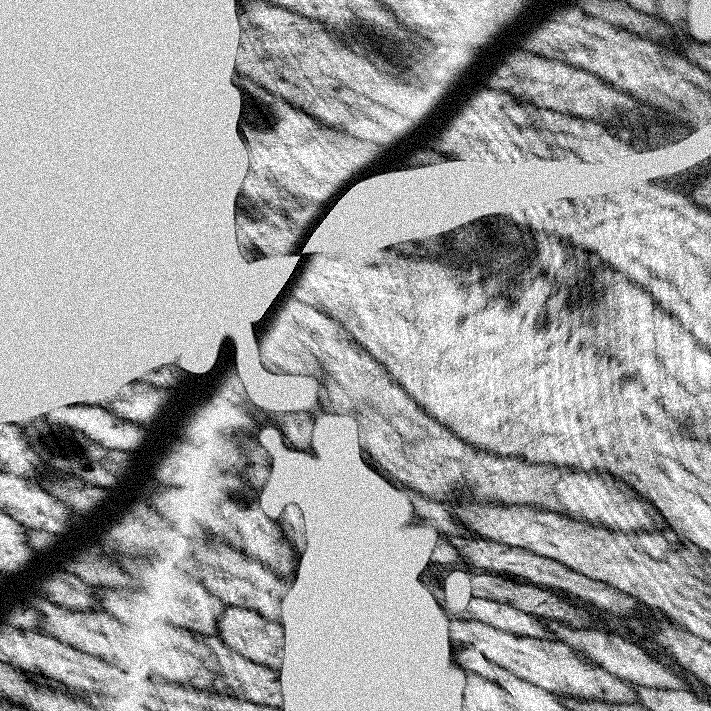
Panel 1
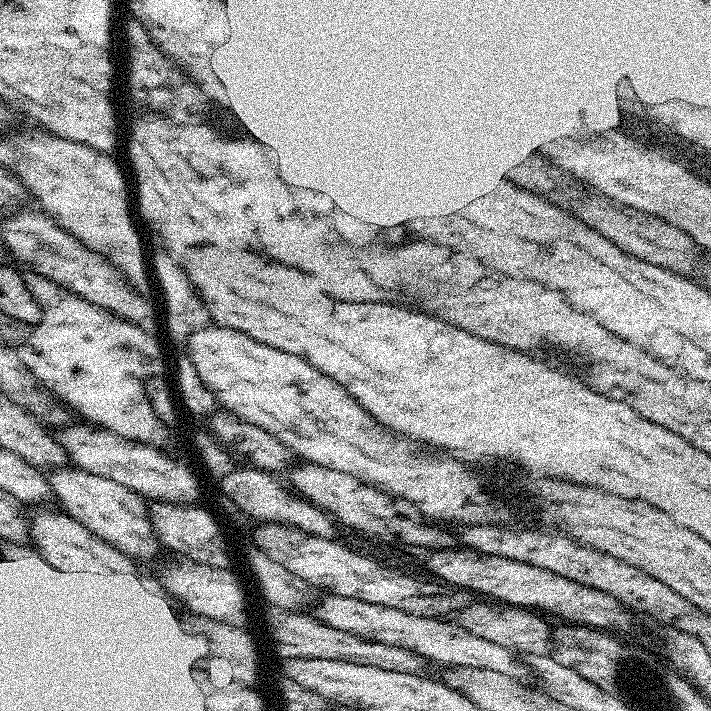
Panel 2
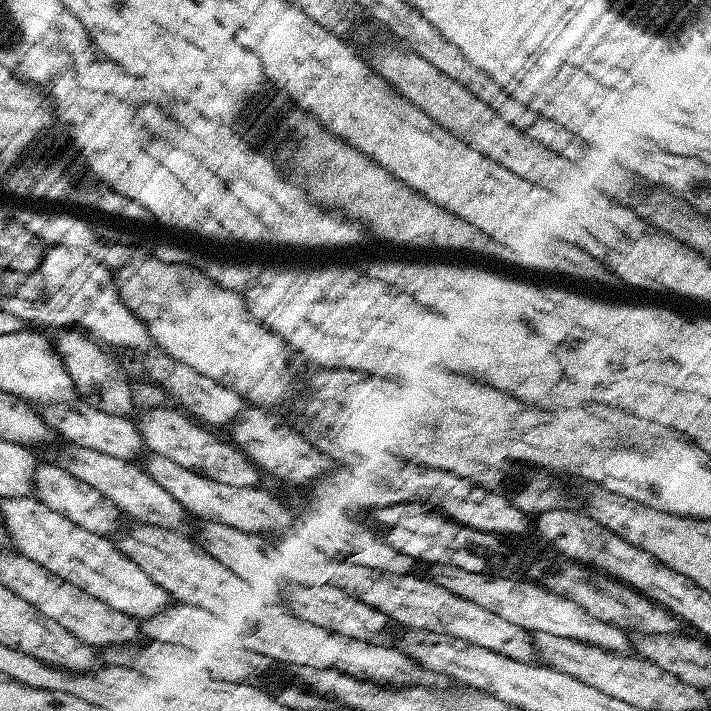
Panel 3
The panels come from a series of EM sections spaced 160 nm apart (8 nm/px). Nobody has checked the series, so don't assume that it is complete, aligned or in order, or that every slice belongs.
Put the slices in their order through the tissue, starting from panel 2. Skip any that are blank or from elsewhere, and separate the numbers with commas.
2, 3, 1

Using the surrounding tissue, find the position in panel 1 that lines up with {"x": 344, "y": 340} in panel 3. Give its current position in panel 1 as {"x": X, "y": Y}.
{"x": 376, "y": 332}

